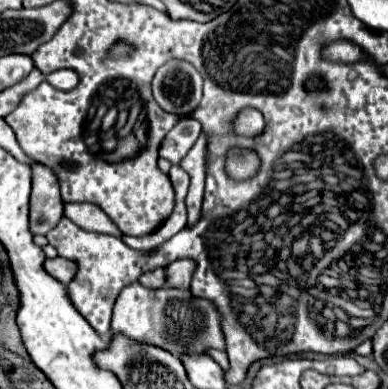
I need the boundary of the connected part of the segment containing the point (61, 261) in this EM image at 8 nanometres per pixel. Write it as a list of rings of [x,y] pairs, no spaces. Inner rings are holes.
[[[55,257],[55,259],[45,261],[45,269],[61,283],[71,283],[71,279],[77,273],[77,263],[71,259],[65,259],[65,257]]]

